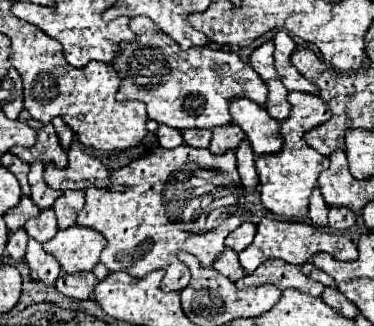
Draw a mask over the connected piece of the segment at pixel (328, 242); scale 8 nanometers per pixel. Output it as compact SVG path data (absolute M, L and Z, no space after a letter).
M264 217L258 223L258 233L256 233L252 245L240 253L240 263L242 263L246 273L252 273L252 271L256 271L256 267L260 267L260 263L264 263L268 259L282 259L282 261L288 261L292 265L302 265L302 263L312 261L312 257L316 253L328 253L336 261L358 259L356 245L344 235L326 233L320 227L314 227L308 223L284 223L284 221L274 221L274 219Z

